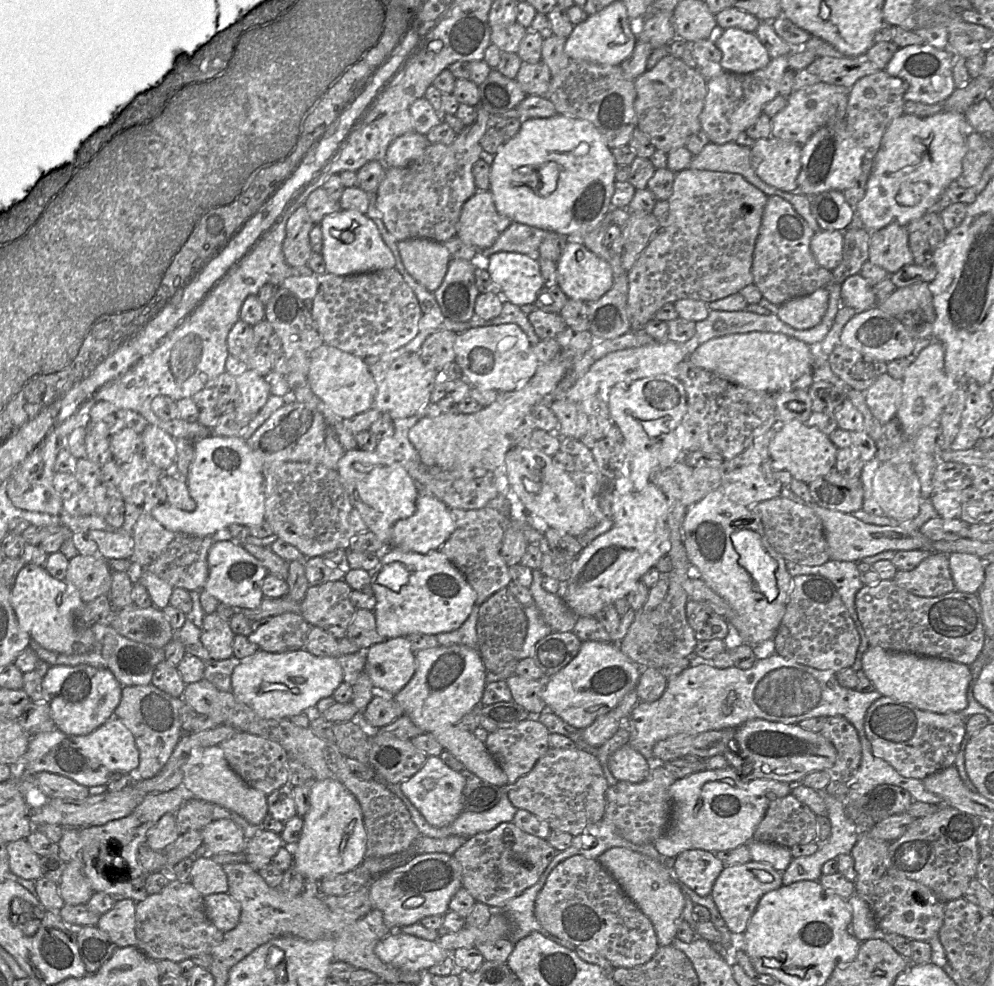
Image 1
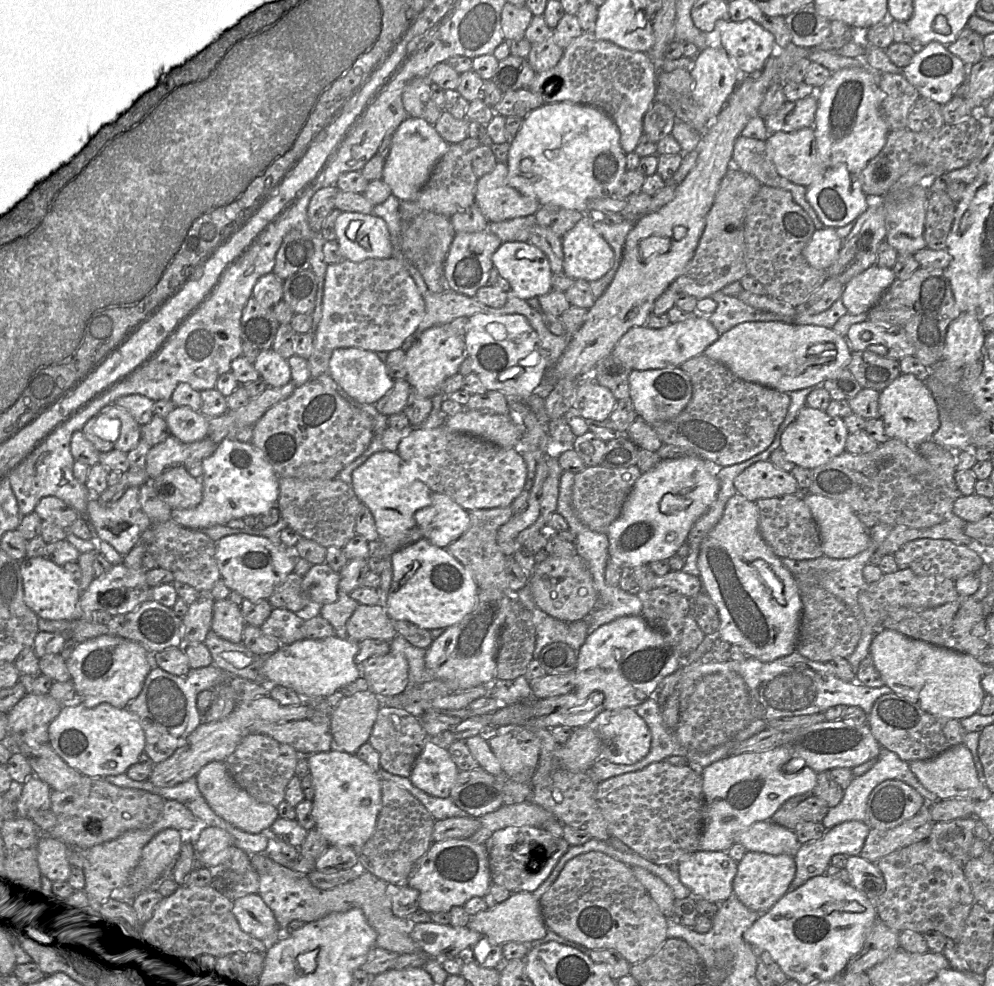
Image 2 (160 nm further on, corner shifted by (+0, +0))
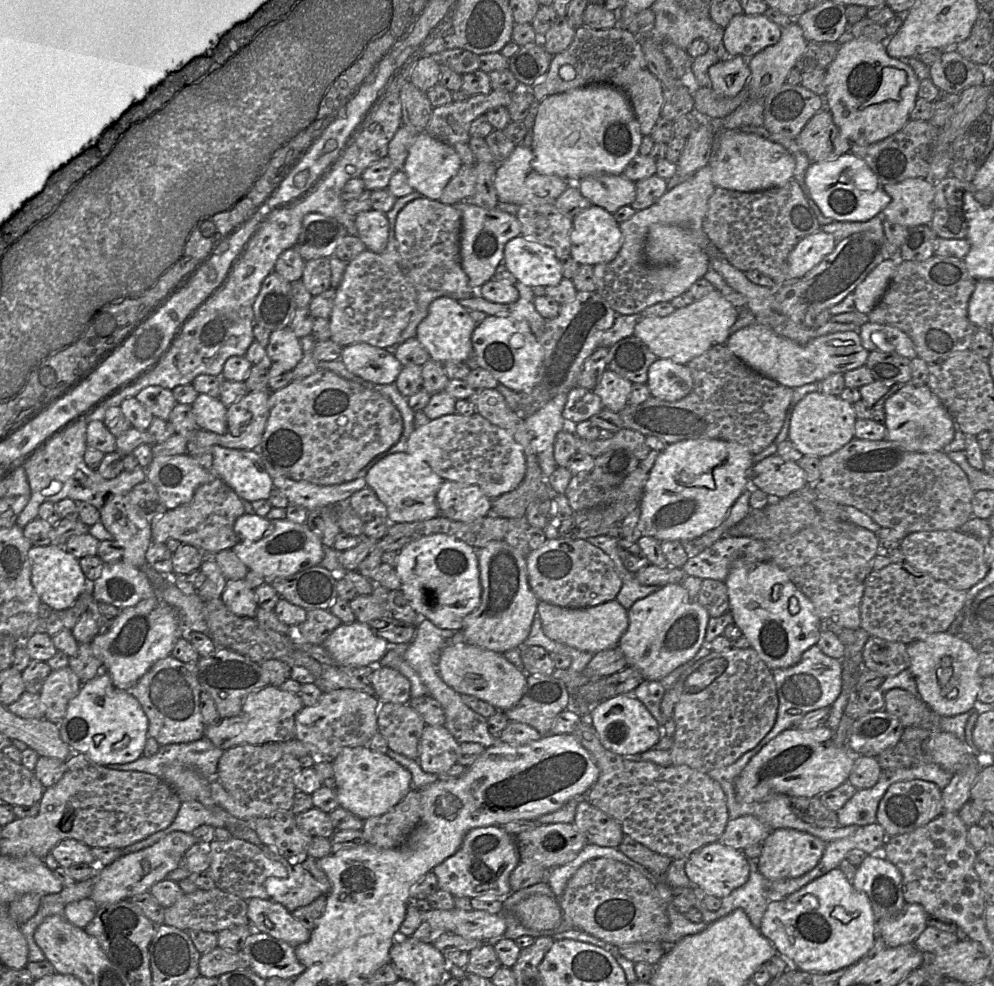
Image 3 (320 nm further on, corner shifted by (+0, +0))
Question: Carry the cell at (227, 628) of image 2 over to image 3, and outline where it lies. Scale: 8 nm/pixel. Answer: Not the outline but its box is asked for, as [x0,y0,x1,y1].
[221,579,258,618]

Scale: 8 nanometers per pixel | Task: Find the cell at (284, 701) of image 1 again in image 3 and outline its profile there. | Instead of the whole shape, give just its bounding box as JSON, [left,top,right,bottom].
[322,622,389,667]

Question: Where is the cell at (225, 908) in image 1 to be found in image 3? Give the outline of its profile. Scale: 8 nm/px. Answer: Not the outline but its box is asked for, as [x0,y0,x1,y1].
[247,899,311,946]

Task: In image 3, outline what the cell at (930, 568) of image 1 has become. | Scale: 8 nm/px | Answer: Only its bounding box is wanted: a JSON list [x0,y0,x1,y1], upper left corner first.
[860,561,967,643]

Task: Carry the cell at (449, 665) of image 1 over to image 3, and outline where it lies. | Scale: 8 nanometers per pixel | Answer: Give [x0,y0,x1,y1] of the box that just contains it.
[463,540,539,654]

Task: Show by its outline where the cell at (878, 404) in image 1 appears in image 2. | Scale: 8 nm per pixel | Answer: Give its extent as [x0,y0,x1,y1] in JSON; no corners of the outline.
[879,374,940,446]

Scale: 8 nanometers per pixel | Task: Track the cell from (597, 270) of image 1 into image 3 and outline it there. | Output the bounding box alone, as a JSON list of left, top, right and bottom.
[570,204,622,264]

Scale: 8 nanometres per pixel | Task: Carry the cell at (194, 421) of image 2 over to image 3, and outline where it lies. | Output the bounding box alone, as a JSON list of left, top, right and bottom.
[192,394,227,434]

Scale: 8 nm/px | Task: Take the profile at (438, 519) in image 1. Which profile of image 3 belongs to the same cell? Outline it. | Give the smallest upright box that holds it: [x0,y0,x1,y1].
[437,481,492,522]

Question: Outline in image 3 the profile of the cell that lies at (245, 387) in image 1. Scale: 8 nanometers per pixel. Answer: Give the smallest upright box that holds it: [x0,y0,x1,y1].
[265,328,304,370]

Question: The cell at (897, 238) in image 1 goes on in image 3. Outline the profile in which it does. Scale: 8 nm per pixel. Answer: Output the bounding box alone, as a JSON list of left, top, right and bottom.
[881,178,935,228]

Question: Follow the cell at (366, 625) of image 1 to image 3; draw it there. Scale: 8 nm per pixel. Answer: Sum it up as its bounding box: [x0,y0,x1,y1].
[349,595,393,630]

